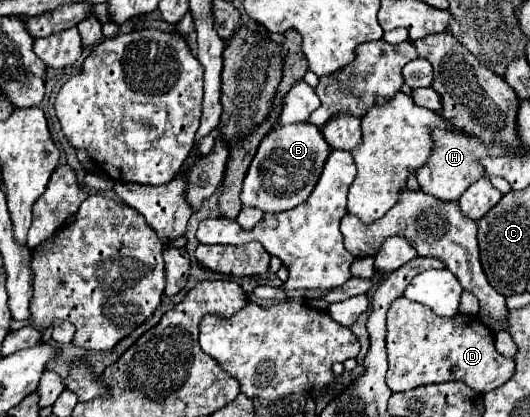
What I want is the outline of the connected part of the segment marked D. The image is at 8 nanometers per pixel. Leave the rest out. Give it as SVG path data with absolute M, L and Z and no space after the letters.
M400 296L390 304L386 320L386 384L392 392L404 392L432 382L460 380L472 390L486 394L512 378L514 362L496 352L492 332L476 316L458 314L456 318L440 318L426 306Z

